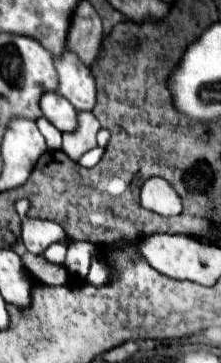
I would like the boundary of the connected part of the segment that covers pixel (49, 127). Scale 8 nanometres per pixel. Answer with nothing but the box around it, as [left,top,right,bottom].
[37,116,61,150]

